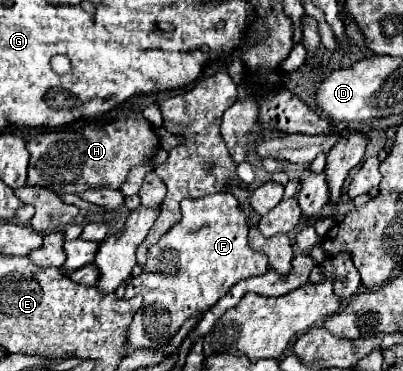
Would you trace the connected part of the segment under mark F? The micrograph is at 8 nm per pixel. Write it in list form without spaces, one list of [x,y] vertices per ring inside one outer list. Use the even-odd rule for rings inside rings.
[[[216,192],[204,198],[196,200],[182,200],[182,220],[166,232],[158,244],[154,244],[148,250],[148,262],[142,268],[142,274],[138,278],[132,278],[126,284],[126,294],[124,298],[134,298],[138,294],[144,296],[142,306],[134,314],[134,320],[126,332],[126,344],[128,352],[134,350],[156,350],[168,344],[172,336],[182,328],[182,324],[190,316],[202,316],[210,306],[214,306],[236,282],[242,278],[252,278],[268,272],[268,258],[260,252],[254,252],[248,248],[248,222],[242,210],[238,208],[238,202],[232,194],[226,192]]]

